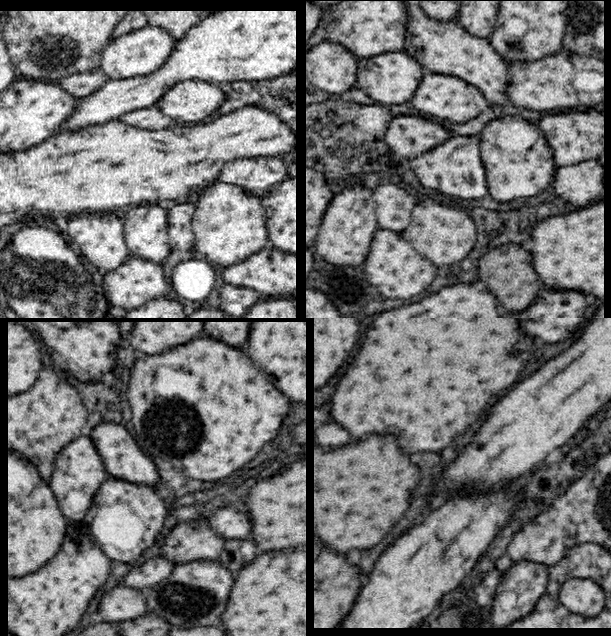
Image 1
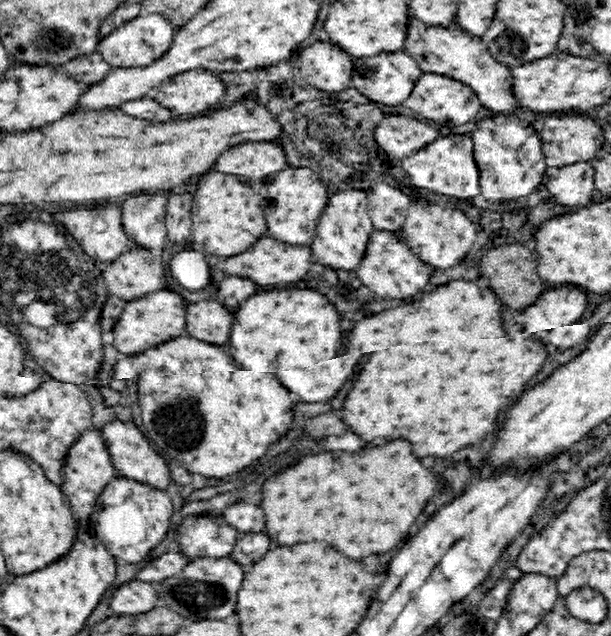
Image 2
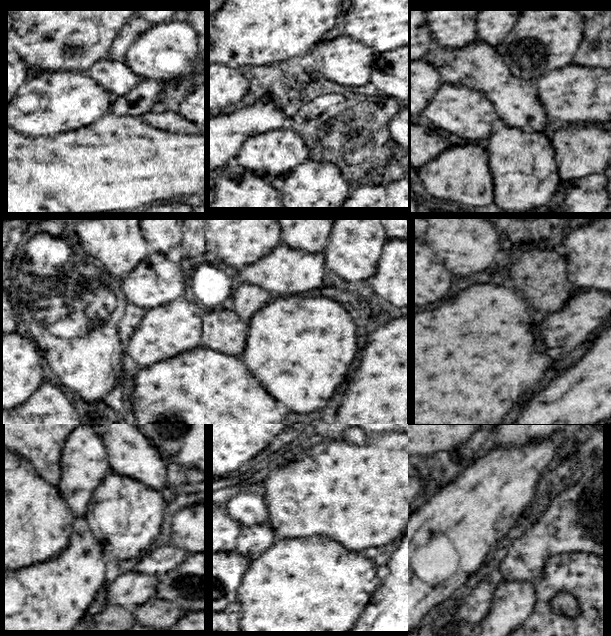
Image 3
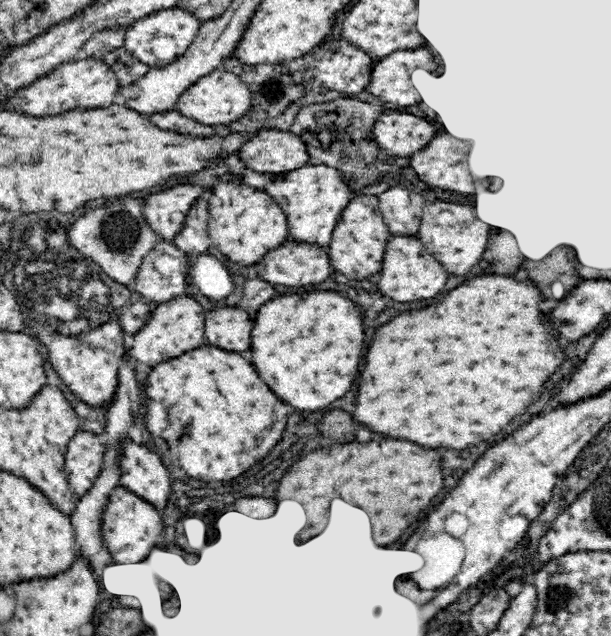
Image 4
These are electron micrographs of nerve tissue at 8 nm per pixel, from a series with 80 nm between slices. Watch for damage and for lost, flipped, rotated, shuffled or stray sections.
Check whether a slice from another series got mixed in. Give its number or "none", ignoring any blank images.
none

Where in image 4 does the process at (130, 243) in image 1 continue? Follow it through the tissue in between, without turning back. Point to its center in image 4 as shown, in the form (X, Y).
(164, 212)

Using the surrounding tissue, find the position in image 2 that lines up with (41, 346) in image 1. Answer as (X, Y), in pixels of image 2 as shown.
(20, 342)

